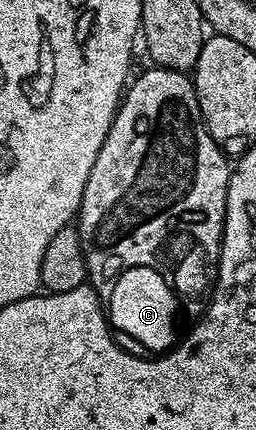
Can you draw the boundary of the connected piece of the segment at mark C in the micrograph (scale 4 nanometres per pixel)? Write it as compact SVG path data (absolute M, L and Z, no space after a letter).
M127 268L121 276L114 278L107 299L108 324L118 334L121 332L137 341L149 353L168 352L176 344L179 337L177 317L181 303L155 268Z

